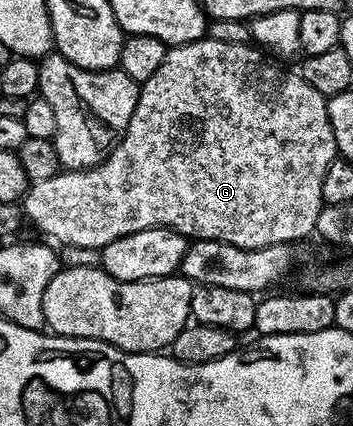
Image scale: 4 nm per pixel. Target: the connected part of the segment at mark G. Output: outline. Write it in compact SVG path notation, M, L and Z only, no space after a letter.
M204 38L197 42L168 47L165 62L157 66L157 74L153 74L153 78L149 78L141 85L137 110L133 110L133 118L129 122L127 133L116 144L110 156L95 168L88 168L82 172L61 170L45 182L31 184L21 201L24 217L30 223L32 220L45 235L52 236L47 238L52 241L59 240L60 245L93 246L100 250L117 238L125 238L125 234L137 234L137 230L146 228L172 228L174 232L180 232L182 236L188 238L220 240L238 248L268 248L274 244L291 244L296 242L295 240L305 239L307 235L310 237L315 230L317 214L321 214L324 206L321 178L325 178L329 162L337 158L335 135L327 113L328 97L313 90L309 82L301 79L298 71L286 72L274 63L278 64L250 43L234 44Z

